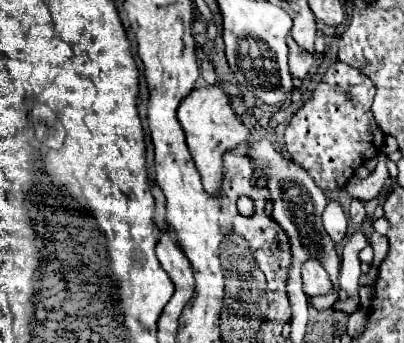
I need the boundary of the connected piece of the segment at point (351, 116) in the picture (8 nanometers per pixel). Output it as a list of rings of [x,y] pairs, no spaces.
[[[336,61],[316,83],[310,99],[292,115],[290,125],[284,131],[286,151],[292,153],[292,159],[310,173],[322,191],[342,189],[358,165],[382,151],[384,135],[378,131],[370,109],[374,93],[376,87],[366,75]]]

